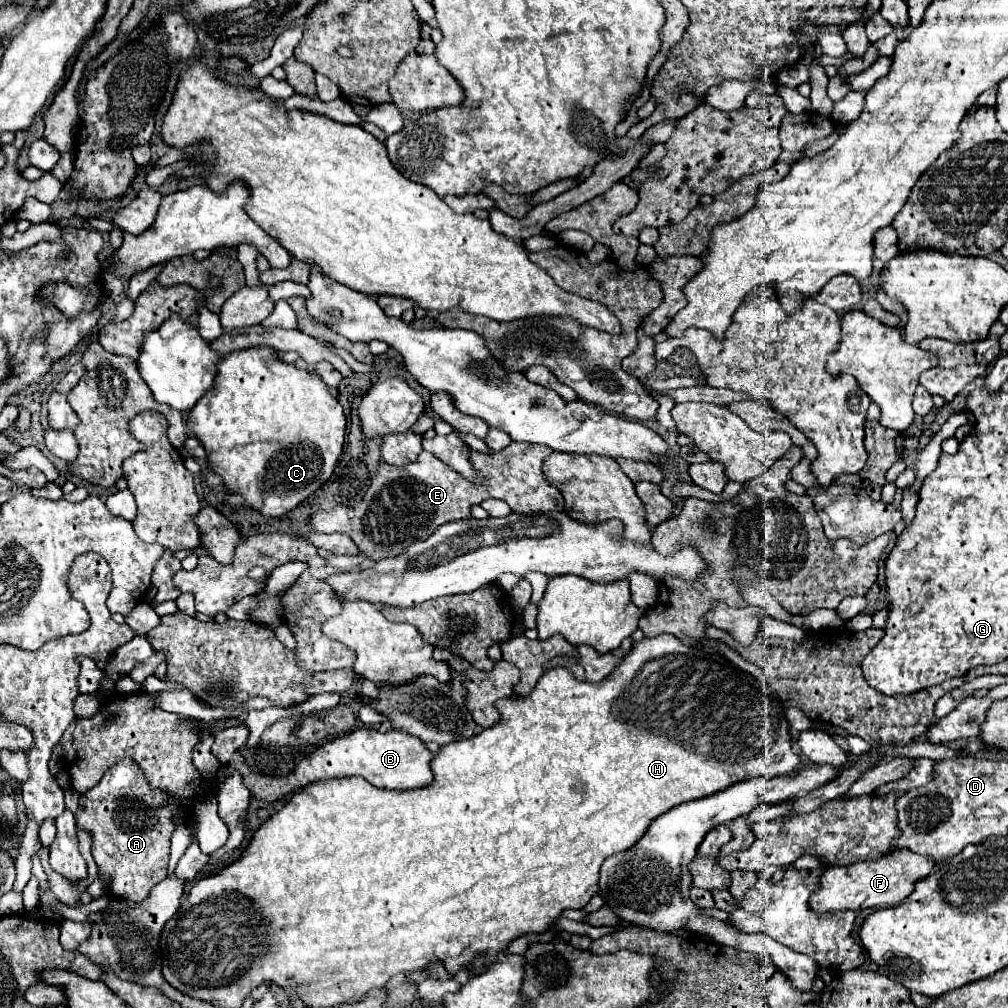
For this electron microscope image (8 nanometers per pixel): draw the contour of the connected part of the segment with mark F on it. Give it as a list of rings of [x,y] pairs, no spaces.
[[[910,850],[890,852],[874,862],[856,862],[850,866],[828,866],[820,876],[820,886],[810,896],[810,910],[818,914],[836,914],[840,910],[870,910],[878,906],[896,906],[910,896],[912,886],[930,876],[936,870],[936,862],[928,856],[914,854]]]

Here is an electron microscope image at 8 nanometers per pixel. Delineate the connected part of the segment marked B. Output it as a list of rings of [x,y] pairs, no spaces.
[[[360,728],[360,730],[354,730],[354,732],[350,732],[346,736],[334,738],[332,742],[322,744],[320,748],[316,748],[308,758],[304,758],[284,778],[272,778],[272,776],[264,776],[264,774],[252,772],[246,766],[244,756],[240,752],[236,752],[230,758],[230,762],[226,766],[228,768],[226,776],[240,774],[244,786],[250,790],[250,796],[254,800],[260,800],[260,802],[278,802],[278,800],[290,796],[292,792],[296,792],[298,788],[308,786],[310,782],[326,780],[326,778],[342,778],[342,776],[362,776],[372,786],[386,788],[386,790],[422,788],[422,786],[426,786],[426,784],[432,782],[430,760],[432,760],[432,754],[424,746],[424,742],[420,742],[414,736],[410,736],[408,732],[388,730],[388,732],[382,734],[382,732],[374,730],[374,728]]]

